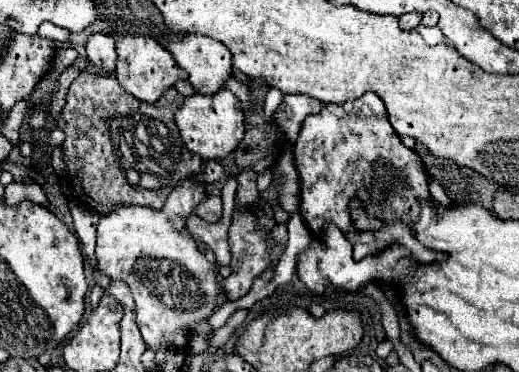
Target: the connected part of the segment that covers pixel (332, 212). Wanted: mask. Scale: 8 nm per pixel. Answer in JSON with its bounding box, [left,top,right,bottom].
[295,93,447,265]

